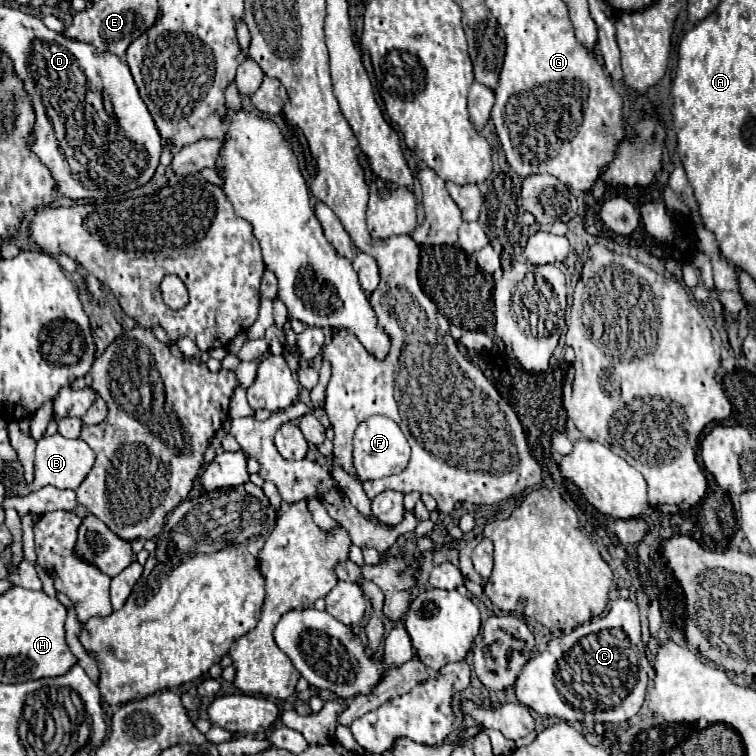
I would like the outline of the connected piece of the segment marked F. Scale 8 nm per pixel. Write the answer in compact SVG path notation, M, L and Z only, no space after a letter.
M379 414L371 416L363 420L355 430L355 438L353 438L355 480L363 484L367 480L377 480L377 478L385 478L391 474L399 474L407 466L409 454L411 454L409 442L405 434L401 432L401 428L395 424L395 420L387 416L379 416Z

